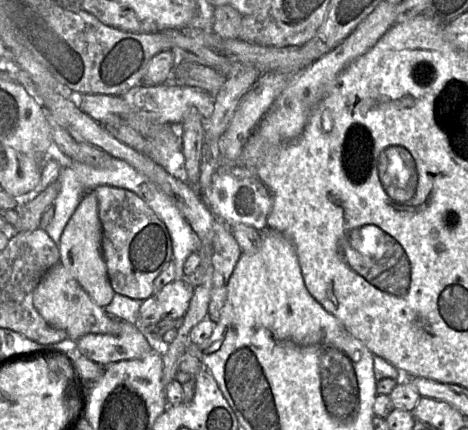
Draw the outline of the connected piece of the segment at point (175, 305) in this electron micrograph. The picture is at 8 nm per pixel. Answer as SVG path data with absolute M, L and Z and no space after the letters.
M185 279L174 280L156 294L162 309L162 319L183 318L187 313L193 296L194 287Z

